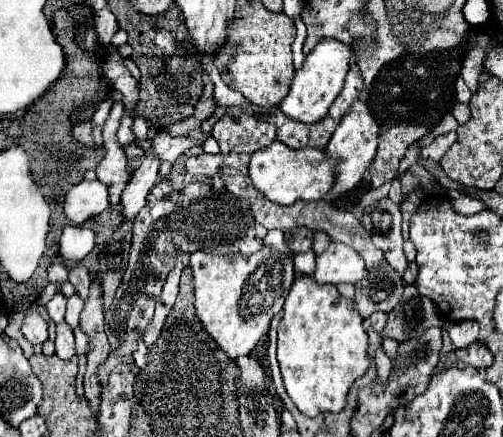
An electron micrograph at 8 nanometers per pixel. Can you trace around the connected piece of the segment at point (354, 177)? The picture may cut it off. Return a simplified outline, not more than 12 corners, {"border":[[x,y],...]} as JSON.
{"border":[[356,102],[326,150],[336,160],[324,200],[352,190],[372,162],[378,124]]}

